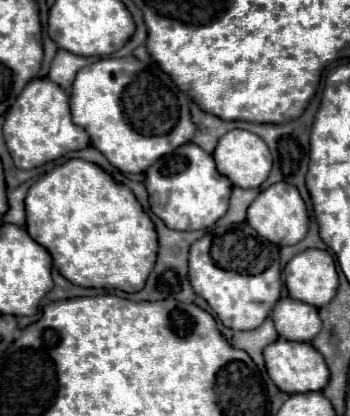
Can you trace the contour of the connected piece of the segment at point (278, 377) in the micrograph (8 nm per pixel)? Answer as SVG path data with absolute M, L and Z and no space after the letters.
M278 339L264 349L266 371L274 385L286 393L308 393L308 391L322 391L330 379L330 371L322 355L310 343L294 343L286 339Z

